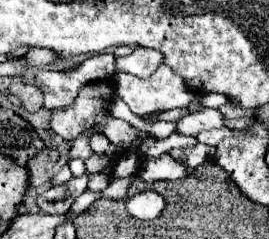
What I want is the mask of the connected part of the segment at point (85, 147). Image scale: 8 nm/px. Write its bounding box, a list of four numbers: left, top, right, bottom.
[70,130,94,161]

